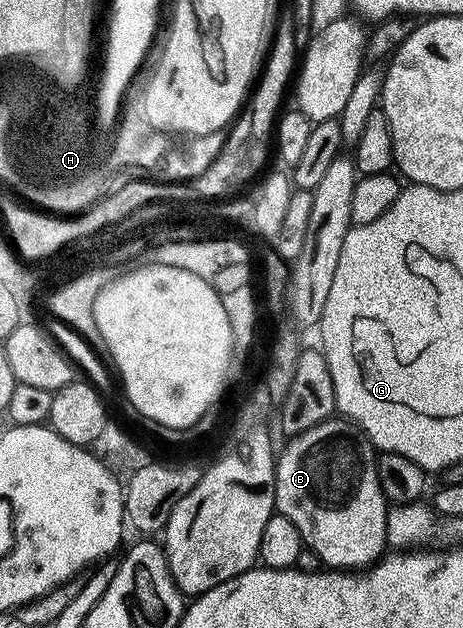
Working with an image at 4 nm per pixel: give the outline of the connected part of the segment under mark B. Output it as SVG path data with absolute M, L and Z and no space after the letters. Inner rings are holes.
M332 416L324 422L317 423L315 427L311 427L307 431L301 431L295 437L288 437L285 443L287 443L287 447L278 451L275 464L275 508L278 513L284 514L289 520L293 520L293 524L297 524L297 532L301 532L304 547L317 552L319 561L324 567L344 572L355 572L360 568L367 568L378 562L383 557L385 547L388 545L386 540L386 516L389 503L387 497L383 494L381 480L377 476L377 451L371 445L371 441L364 436L362 430L355 423L348 422L342 416Z

